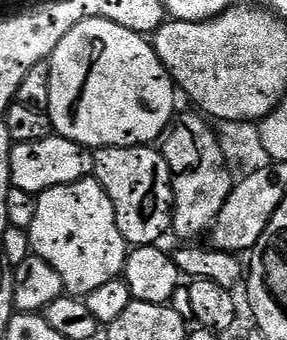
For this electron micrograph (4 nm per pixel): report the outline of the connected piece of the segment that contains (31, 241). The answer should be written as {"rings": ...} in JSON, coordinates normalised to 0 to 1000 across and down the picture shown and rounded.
{"rings":[[[307,524],[240,547],[185,547],[122,591],[129,632],[115,665],[87,676],[87,706],[118,750],[157,759],[213,806],[230,868],[300,876],[366,829],[425,815],[449,721],[422,676],[408,676],[394,594],[380,594],[380,571],[366,571],[341,529]]]}

